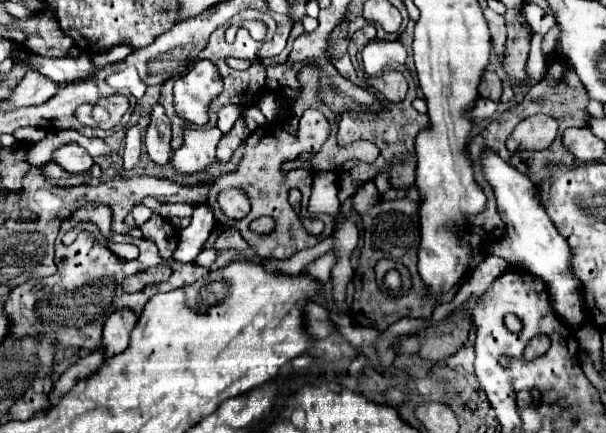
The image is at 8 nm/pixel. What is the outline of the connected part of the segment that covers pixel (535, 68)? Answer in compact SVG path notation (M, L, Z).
M533 34L531 52L529 52L529 74L533 80L543 80L543 76L547 72L547 66L545 66L543 54L541 54L541 40L543 40L541 34Z

